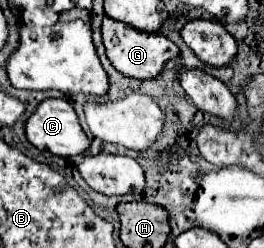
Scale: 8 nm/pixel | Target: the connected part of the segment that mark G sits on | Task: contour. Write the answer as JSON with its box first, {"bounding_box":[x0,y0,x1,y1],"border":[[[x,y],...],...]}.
{"bounding_box":[102,16,178,80],"border":[[[104,16],[104,20],[102,20],[102,40],[104,40],[106,56],[112,62],[112,66],[128,78],[138,78],[138,80],[156,78],[162,72],[164,64],[178,56],[176,44],[172,40],[168,40],[166,36],[138,30],[126,22],[118,22],[108,16]]]}

